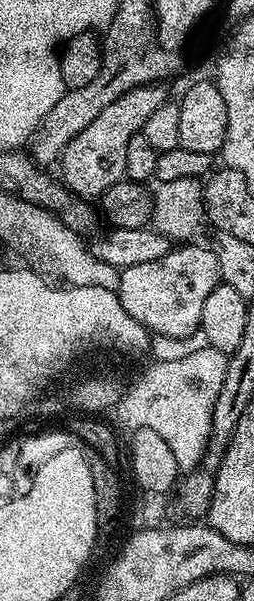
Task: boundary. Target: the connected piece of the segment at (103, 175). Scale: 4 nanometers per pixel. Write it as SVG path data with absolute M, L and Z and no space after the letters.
M162 84L141 86L132 92L124 92L122 98L112 100L96 120L92 120L77 136L62 149L60 167L61 181L71 194L83 200L101 199L102 193L112 184L123 181L126 165L124 155L128 152L128 140L142 133L144 124L160 104L168 101L167 87Z

